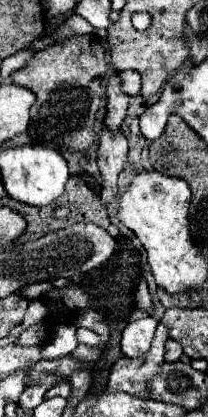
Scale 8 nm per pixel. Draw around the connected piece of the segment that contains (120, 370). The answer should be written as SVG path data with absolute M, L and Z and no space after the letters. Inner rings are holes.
M159 323L149 353L145 353L143 357L137 357L137 359L121 357L111 367L107 389L125 391L125 393L137 395L137 397L149 397L149 393L147 393L147 381L153 375L159 373L159 369L161 369L161 365L165 361L163 359L163 355L165 355L163 347L165 347L167 339L169 339L167 325Z

